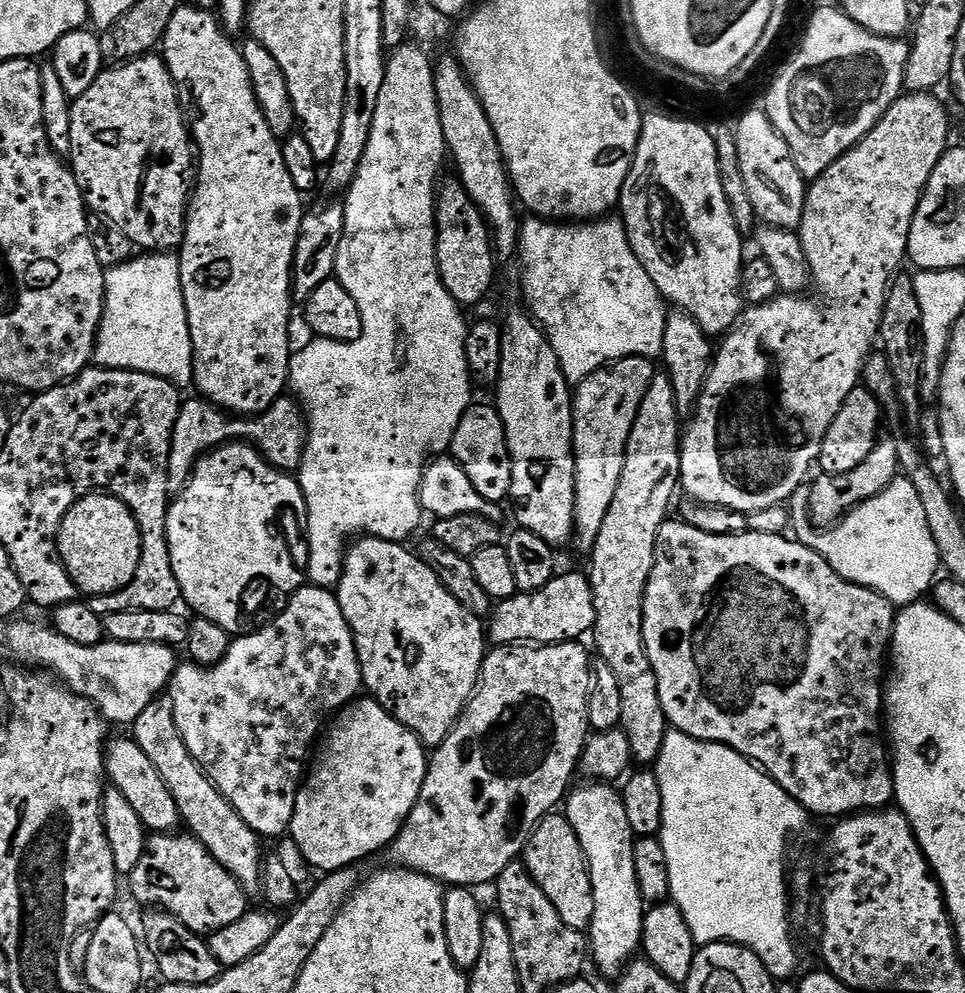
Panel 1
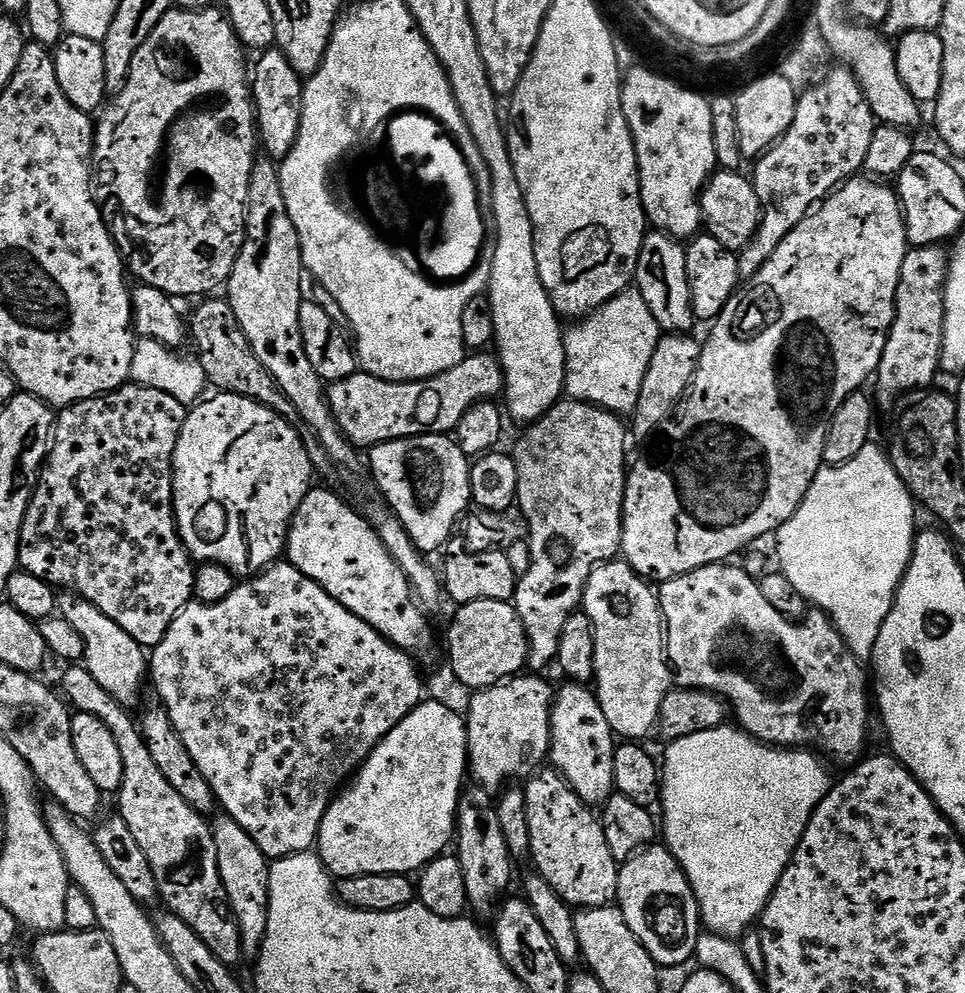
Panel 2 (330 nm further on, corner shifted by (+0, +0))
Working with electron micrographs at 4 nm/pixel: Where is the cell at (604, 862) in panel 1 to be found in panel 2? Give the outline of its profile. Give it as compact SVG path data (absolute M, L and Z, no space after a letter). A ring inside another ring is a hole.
M575 682L565 683L565 688L555 693L552 701L552 747L550 764L563 776L565 782L572 787L589 806L602 806L614 794L614 754L618 747L617 737L612 731L610 722L606 722L606 714L602 714L602 706L598 702L595 691L591 687Z

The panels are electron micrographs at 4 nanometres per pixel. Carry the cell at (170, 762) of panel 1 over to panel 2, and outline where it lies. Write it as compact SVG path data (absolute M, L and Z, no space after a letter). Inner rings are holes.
M61 595L58 600L58 612L62 619L74 626L74 630L82 638L82 664L90 670L90 674L94 674L98 686L102 686L102 690L106 690L106 694L110 694L110 698L114 698L123 708L135 709L135 704L141 703L140 691L143 690L144 680L146 684L146 677L150 672L150 660L145 648L134 642L134 638L130 638L130 634L126 634L126 630L122 630L118 622L106 618L106 614L98 610L98 606L78 595Z

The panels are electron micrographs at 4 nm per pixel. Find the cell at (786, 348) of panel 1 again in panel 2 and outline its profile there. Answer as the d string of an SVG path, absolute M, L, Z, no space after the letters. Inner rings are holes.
M853 178L840 185L815 211L798 222L798 226L794 226L794 230L786 234L778 250L774 250L774 254L770 254L768 261L739 289L738 294L730 298L722 314L711 325L712 333L709 334L708 341L703 341L700 365L696 367L692 386L682 401L682 407L678 414L673 414L666 422L662 422L656 453L645 464L631 465L624 487L624 529L620 535L620 546L623 559L641 578L649 582L663 582L682 574L690 574L690 570L698 570L702 566L722 564L731 561L735 552L743 553L752 546L747 544L779 532L780 527L798 510L806 490L810 490L814 478L825 467L826 434L830 430L834 414L838 414L846 398L861 391L865 387L864 383L867 380L869 383L875 377L882 362L882 350L888 341L888 331L896 317L900 271L902 262L906 262L910 245L899 195L893 189L891 192L884 185L887 183L879 179L860 179Z

